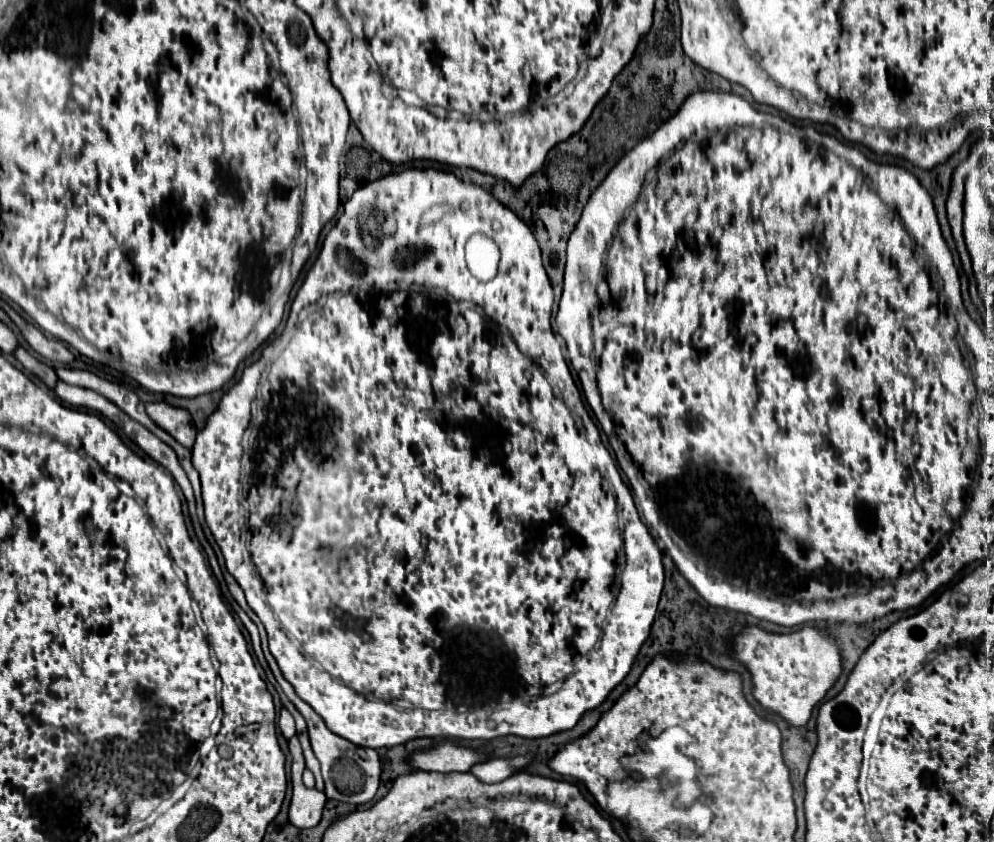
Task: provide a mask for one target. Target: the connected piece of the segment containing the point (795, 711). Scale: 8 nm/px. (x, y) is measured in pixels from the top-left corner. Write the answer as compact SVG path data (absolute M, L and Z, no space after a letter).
M745 627L735 639L733 655L749 669L753 677L753 695L769 711L779 713L791 725L805 725L811 709L825 697L827 689L841 673L841 655L835 639L825 633L803 627L795 633L767 633L759 627Z

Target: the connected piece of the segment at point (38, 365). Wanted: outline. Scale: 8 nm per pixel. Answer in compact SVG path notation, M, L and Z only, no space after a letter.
M19 347L17 351L15 351L15 357L23 363L23 367L27 369L27 371L31 371L33 375L37 375L47 387L55 387L57 385L57 381L59 381L59 377L57 377L57 373L55 373L55 369L53 367L49 367L49 365L45 365L45 363L41 363L39 359L35 359L27 349L23 349L23 347Z

